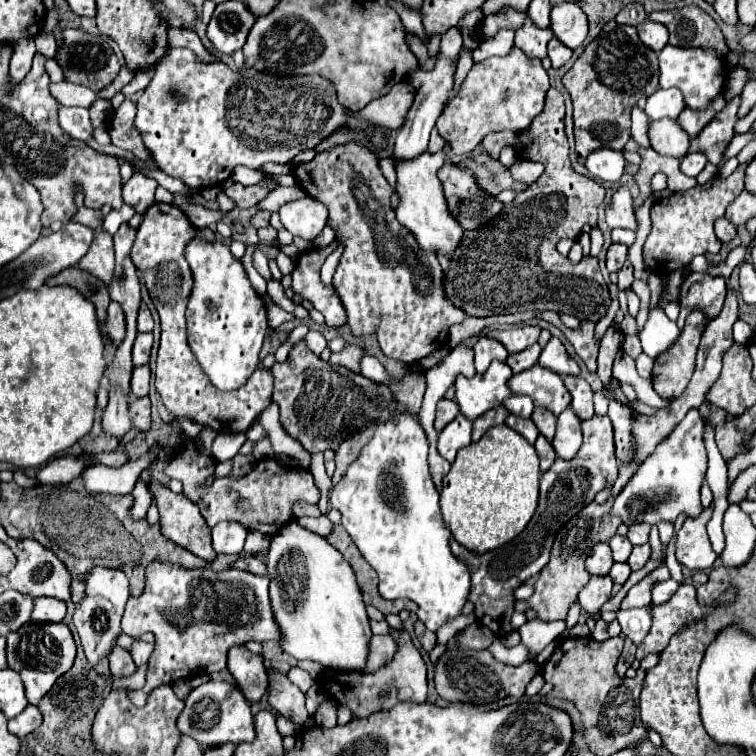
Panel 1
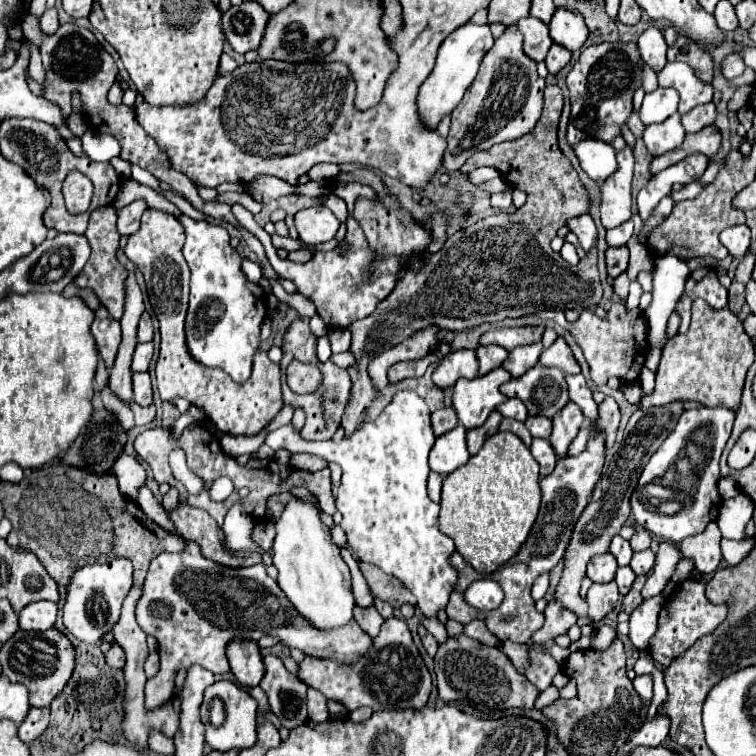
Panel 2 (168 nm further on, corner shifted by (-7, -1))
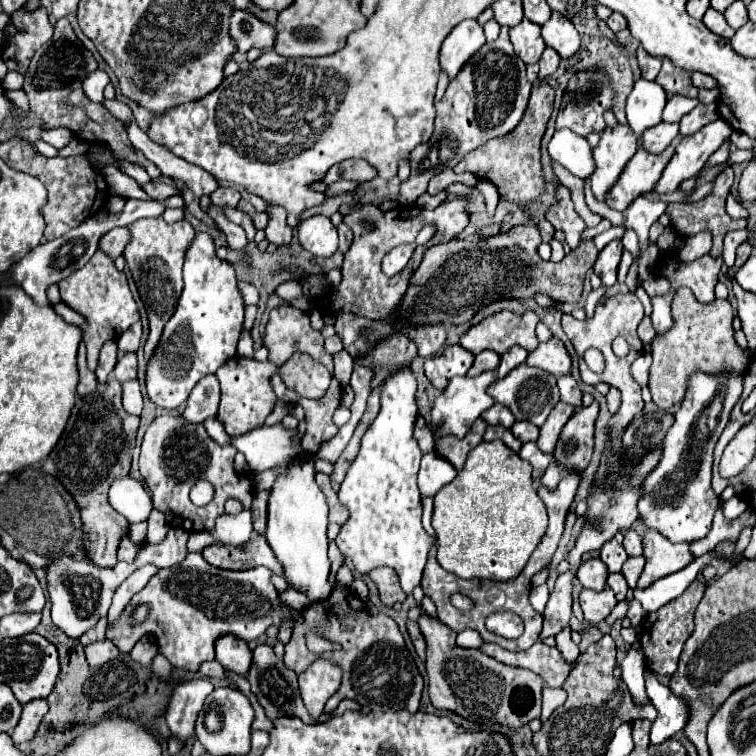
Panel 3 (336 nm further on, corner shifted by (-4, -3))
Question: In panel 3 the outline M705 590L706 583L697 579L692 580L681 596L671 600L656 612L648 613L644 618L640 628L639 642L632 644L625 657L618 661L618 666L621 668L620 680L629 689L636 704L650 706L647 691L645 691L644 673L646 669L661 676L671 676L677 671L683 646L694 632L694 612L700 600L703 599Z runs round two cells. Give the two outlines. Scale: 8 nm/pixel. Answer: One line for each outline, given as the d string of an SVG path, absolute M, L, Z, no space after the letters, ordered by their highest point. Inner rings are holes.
M692 580L689 587L683 591L681 596L671 600L665 606L646 615L641 626L639 642L644 650L646 669L655 675L671 676L678 668L678 660L683 646L691 633L694 632L694 612L703 599L706 583L700 580Z
M635 642L629 647L627 654L618 661L621 668L621 678L625 686L631 692L636 704L645 707L650 706L647 691L645 691L644 673L646 671L646 659L640 642Z

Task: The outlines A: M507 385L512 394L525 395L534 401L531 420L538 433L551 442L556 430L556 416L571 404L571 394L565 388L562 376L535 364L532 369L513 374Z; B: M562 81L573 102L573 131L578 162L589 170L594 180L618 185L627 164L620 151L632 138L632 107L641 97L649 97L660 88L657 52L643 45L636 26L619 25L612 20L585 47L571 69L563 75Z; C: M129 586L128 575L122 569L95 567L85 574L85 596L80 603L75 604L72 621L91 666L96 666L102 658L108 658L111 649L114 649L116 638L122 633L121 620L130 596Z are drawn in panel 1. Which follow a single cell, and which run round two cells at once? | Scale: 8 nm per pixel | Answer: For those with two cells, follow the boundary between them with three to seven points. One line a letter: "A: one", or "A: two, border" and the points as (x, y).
A: two, border (534, 407), (543, 406), (556, 415)
B: two, border (619, 152), (613, 148), (599, 147), (585, 158), (583, 164)
C: one

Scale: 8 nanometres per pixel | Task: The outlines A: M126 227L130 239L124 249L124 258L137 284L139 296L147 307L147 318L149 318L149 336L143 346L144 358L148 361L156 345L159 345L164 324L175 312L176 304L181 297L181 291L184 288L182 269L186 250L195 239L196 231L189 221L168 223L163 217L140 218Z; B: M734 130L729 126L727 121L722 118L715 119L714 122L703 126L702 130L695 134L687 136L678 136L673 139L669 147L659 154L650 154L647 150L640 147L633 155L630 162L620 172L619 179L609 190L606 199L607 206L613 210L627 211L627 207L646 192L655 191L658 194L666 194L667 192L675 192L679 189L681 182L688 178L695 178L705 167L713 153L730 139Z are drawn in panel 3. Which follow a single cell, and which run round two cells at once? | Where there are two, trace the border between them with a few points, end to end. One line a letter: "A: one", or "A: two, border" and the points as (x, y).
A: one
B: two, border (681, 136), (672, 155), (662, 169), (661, 175), (654, 185), (654, 190)

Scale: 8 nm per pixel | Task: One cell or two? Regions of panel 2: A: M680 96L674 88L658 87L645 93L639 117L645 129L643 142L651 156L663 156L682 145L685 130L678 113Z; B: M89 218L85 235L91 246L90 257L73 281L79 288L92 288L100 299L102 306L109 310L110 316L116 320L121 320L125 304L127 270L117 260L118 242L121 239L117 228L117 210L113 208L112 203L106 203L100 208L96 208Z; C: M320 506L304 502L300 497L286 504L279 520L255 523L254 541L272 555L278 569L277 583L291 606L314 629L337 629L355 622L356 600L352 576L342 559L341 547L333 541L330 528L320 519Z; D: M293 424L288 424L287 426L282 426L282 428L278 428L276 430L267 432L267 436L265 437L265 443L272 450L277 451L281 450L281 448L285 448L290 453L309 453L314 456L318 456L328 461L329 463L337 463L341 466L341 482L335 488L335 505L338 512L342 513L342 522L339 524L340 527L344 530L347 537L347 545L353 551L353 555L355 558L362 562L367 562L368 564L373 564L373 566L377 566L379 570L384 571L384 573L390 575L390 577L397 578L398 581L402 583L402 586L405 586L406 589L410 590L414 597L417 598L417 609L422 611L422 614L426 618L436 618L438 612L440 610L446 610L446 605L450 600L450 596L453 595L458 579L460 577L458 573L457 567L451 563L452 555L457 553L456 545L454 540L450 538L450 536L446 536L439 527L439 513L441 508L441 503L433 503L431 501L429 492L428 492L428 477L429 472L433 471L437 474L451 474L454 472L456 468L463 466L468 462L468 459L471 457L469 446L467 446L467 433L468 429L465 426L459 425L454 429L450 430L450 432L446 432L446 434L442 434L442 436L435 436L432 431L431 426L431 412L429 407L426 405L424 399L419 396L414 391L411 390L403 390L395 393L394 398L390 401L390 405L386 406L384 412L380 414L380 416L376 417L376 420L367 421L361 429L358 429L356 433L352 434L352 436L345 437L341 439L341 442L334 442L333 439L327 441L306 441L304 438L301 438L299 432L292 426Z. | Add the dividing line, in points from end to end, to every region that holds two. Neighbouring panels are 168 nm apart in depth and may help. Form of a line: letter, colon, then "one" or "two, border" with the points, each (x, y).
A: two, border (677, 113), (674, 112), (661, 121), (650, 123), (645, 127)
B: one
C: two, border (274, 522), (274, 537), (270, 551)
D: two, border (437, 437), (428, 454), (428, 465), (431, 470)

